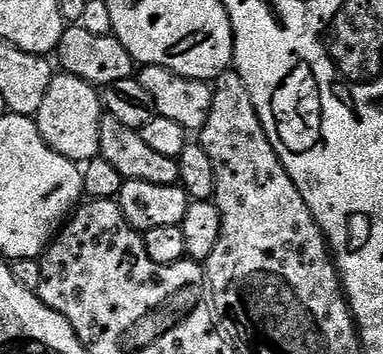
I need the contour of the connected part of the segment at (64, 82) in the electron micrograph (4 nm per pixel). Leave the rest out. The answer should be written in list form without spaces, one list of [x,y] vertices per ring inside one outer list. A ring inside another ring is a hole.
[[[58,72],[52,84],[48,84],[48,93],[44,96],[44,104],[40,104],[36,121],[40,136],[44,136],[53,150],[68,160],[85,164],[99,157],[103,117],[104,107],[99,87],[71,74]]]

